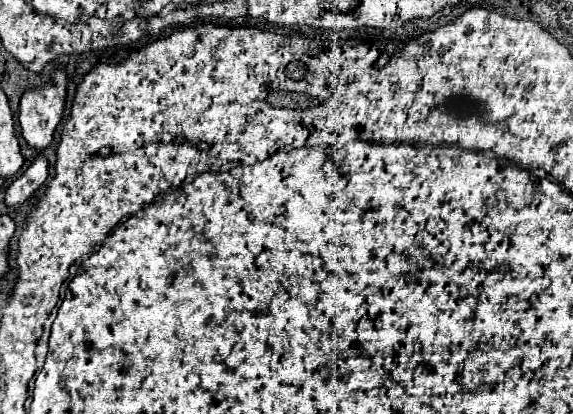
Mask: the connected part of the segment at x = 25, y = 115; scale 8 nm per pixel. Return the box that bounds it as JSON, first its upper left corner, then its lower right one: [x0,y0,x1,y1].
[20,69,66,151]

